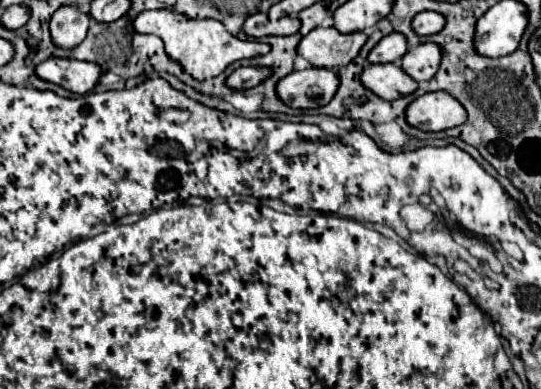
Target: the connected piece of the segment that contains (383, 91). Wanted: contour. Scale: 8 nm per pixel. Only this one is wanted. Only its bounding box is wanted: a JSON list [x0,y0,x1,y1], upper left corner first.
[360,64,418,100]

